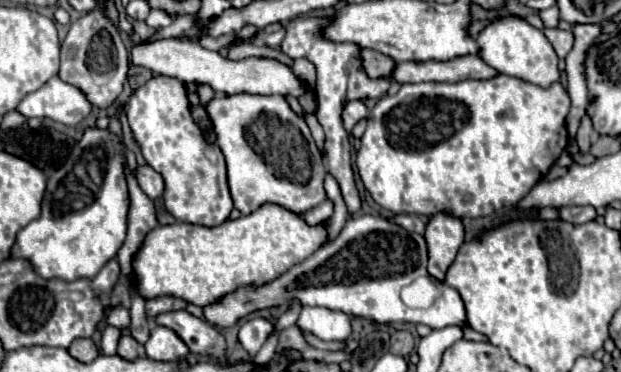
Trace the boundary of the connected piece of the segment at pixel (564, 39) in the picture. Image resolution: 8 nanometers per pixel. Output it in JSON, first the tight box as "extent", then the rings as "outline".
{"extent":[544,28,574,58],"outline":[[[546,28],[544,36],[550,40],[550,44],[554,46],[558,58],[566,58],[566,54],[570,52],[570,48],[574,46],[574,34],[568,30],[560,30],[560,28]]]}

